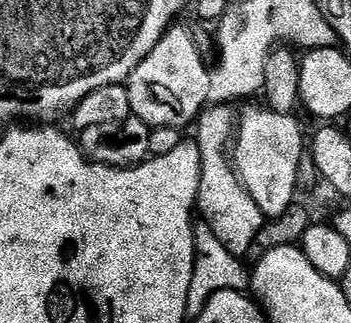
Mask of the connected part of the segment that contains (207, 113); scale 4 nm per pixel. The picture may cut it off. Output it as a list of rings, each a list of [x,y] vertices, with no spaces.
[[[210,105],[202,110],[195,123],[197,138],[195,144],[201,153],[201,183],[195,196],[195,210],[200,221],[206,222],[215,232],[215,237],[222,242],[223,248],[235,257],[244,259],[245,253],[257,242],[261,229],[267,225],[259,204],[251,200],[247,188],[237,177],[231,161],[231,139],[235,134],[235,110],[232,105]]]

